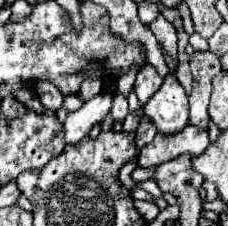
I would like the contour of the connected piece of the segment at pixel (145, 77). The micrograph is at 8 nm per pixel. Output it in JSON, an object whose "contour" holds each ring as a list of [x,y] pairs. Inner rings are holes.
{"contour":[[[145,65],[137,73],[137,79],[135,79],[135,85],[133,85],[133,91],[139,97],[139,103],[145,105],[151,99],[151,93],[155,93],[161,83],[163,83],[163,79],[157,75],[157,71],[151,65]]]}

